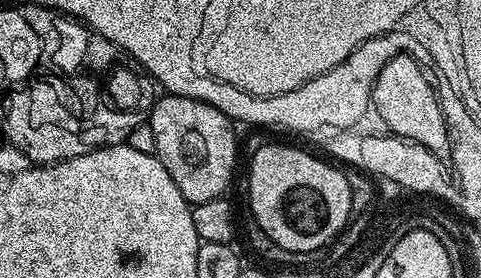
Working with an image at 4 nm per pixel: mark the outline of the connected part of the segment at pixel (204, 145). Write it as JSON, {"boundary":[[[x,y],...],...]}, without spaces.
{"boundary":[[[166,93],[155,98],[148,122],[156,137],[154,154],[190,204],[212,201],[225,192],[234,175],[234,158],[240,155],[239,140],[234,140],[236,127],[228,116],[204,101]]]}

